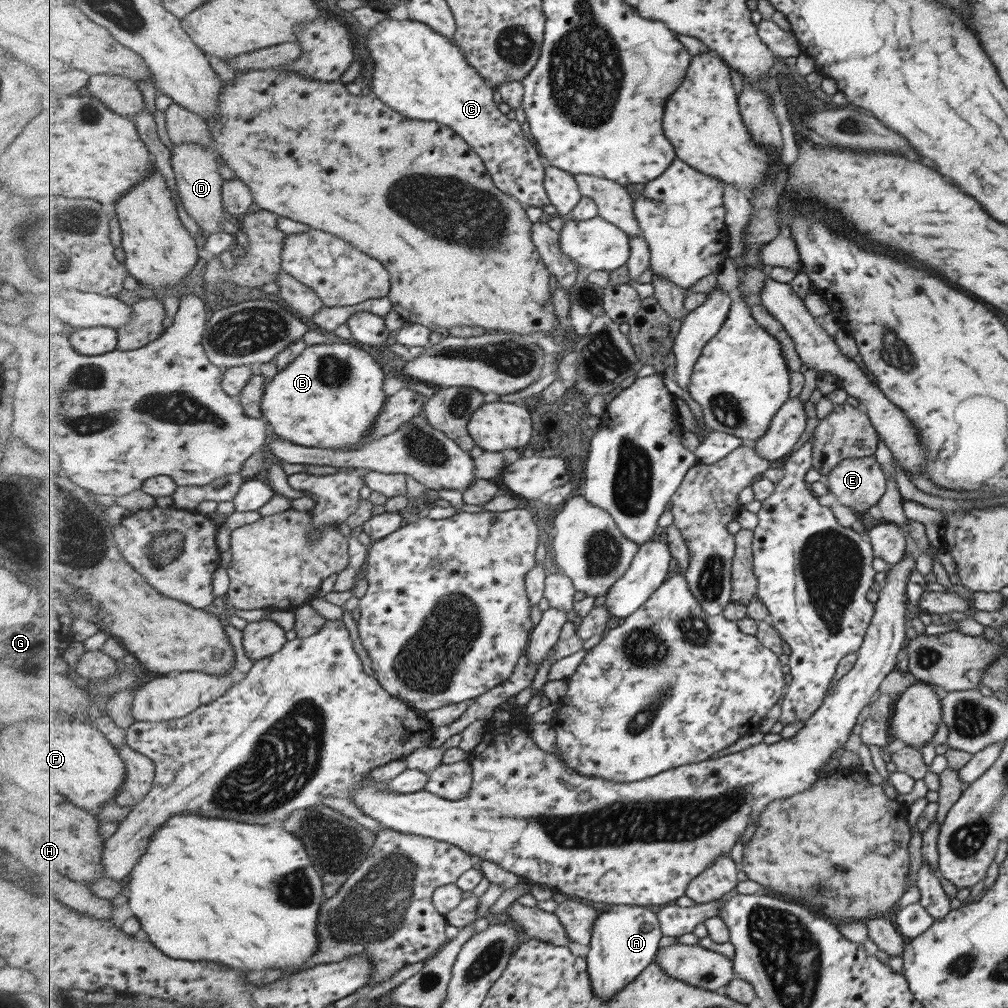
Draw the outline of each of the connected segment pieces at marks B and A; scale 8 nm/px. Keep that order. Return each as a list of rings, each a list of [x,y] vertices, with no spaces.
[[[325,342],[307,347],[266,384],[263,414],[278,438],[305,448],[359,447],[387,404],[381,364],[365,350]]]
[[[609,905],[594,922],[590,951],[586,958],[591,986],[602,1001],[610,1001],[625,986],[635,982],[642,972],[654,963],[663,938],[658,914],[645,906]]]

